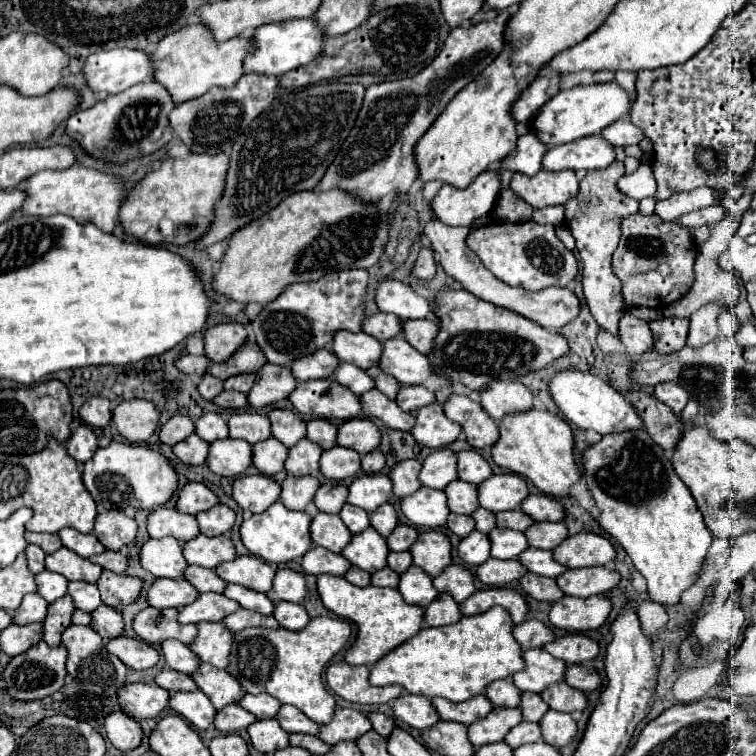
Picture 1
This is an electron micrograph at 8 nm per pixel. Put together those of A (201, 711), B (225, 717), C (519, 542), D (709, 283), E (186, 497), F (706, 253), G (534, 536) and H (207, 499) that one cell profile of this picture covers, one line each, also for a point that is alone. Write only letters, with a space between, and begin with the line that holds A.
A
B
C
D F
E H
G

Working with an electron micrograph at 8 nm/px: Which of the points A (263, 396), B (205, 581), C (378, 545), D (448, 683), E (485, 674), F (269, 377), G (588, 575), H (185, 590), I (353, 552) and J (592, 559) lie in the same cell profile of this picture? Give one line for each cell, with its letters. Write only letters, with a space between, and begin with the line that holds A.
A F
B
C I
D E
G
H
J

